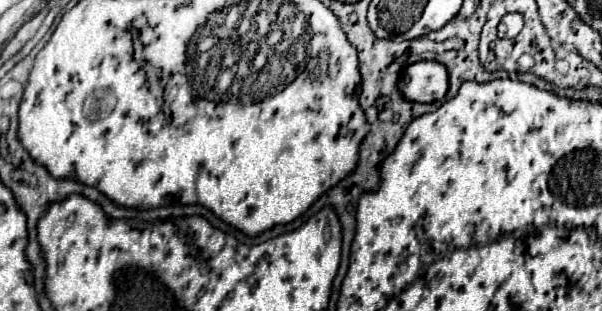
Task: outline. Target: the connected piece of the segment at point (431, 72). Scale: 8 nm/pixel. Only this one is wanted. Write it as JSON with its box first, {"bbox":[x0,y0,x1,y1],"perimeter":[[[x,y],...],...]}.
{"bbox":[399,60,449,102],"perimeter":[[[435,60],[417,62],[405,68],[399,88],[411,102],[435,102],[441,100],[449,88],[449,74],[445,66]]]}

